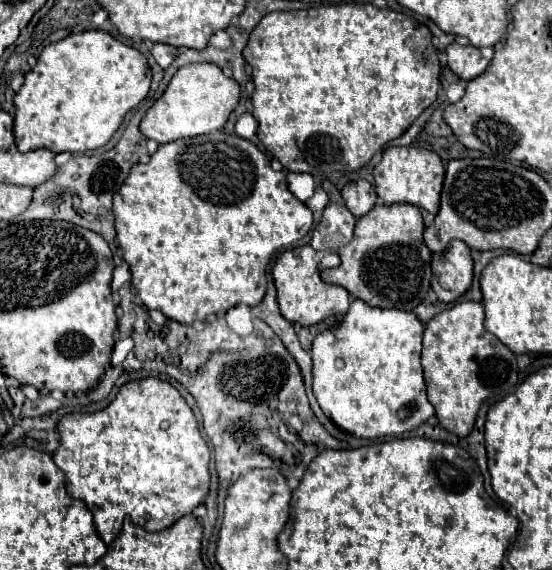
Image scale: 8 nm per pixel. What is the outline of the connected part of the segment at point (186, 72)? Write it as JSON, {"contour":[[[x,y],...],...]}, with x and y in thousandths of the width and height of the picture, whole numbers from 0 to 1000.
{"contour":[[[351,111],[333,114],[308,139],[301,160],[279,177],[254,212],[254,230],[261,240],[283,251],[308,251],[326,240],[355,240],[370,233],[388,233],[406,223],[417,198],[431,184],[435,153],[424,139],[406,135],[402,121],[388,111]]]}

